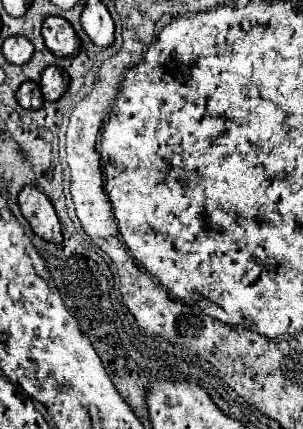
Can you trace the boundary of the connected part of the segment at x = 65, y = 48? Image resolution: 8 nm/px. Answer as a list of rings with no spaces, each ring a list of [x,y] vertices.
[[[48,16],[42,26],[42,36],[48,46],[48,50],[56,56],[72,56],[76,50],[80,50],[80,38],[72,30],[66,18],[60,16]]]

